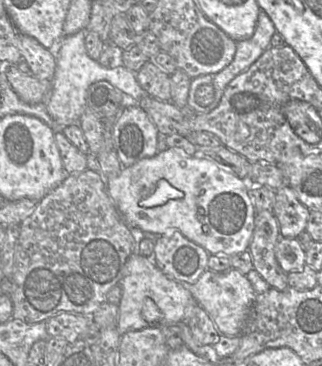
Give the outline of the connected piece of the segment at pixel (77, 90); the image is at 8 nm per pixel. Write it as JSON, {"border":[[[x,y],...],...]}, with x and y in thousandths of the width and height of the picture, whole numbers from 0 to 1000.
{"border":[[[245,85],[230,96],[193,101],[189,137],[174,161],[158,257],[149,257],[143,301],[174,344],[208,344],[236,336],[267,295],[267,265],[276,238],[301,221],[332,221],[379,254],[432,273],[460,262],[429,230],[422,202],[391,183],[370,180],[345,189],[314,180],[304,167],[283,161],[264,131],[264,90]]]}

